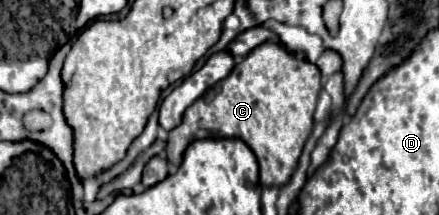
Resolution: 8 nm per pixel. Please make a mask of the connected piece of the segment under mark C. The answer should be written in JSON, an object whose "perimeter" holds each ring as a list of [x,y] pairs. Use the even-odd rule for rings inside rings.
{"perimeter":[[[271,41],[263,43],[257,49],[253,49],[249,55],[245,55],[243,61],[239,61],[235,65],[233,73],[219,83],[217,93],[209,103],[199,99],[185,111],[181,125],[177,125],[175,129],[169,131],[167,149],[165,149],[167,151],[167,161],[173,163],[175,167],[179,167],[181,161],[183,161],[185,149],[195,139],[219,139],[219,137],[241,139],[255,153],[255,157],[259,161],[259,167],[263,167],[261,185],[263,187],[283,187],[291,179],[291,175],[297,167],[299,155],[303,151],[303,145],[305,145],[307,137],[311,135],[313,111],[315,111],[315,105],[317,105],[319,89],[321,89],[321,73],[315,65],[311,65],[305,59],[291,57],[277,43],[271,43]]]}

